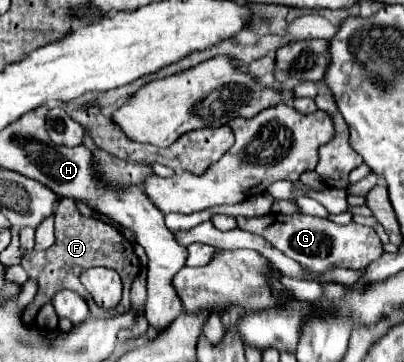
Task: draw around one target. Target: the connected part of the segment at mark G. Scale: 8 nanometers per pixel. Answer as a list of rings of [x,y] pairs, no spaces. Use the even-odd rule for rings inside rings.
[[[266,214],[260,218],[236,218],[238,228],[254,232],[262,238],[266,238],[274,248],[284,252],[286,256],[300,262],[304,268],[310,268],[310,272],[328,272],[334,266],[340,268],[366,268],[374,260],[378,260],[384,254],[382,242],[374,228],[360,226],[360,224],[334,224],[326,218],[318,216],[282,216],[282,214]]]

